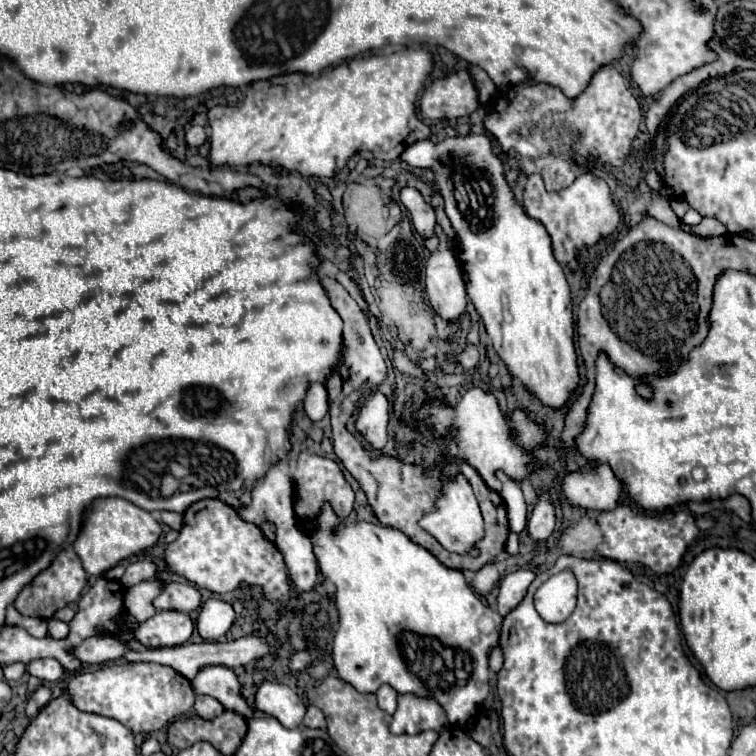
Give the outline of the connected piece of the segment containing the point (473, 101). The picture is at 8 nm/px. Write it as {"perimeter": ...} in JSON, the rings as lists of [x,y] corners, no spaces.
{"perimeter":[[[467,70],[435,80],[421,96],[423,118],[461,118],[479,106],[477,90]]]}

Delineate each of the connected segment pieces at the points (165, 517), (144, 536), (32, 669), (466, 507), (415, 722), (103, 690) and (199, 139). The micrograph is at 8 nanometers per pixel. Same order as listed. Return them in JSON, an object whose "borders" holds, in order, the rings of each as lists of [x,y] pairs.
{"borders":[[[[161,512],[161,520],[173,530],[181,530],[183,526],[183,516],[177,512]]],[[[105,498],[103,502],[93,502],[85,514],[83,528],[73,544],[79,554],[83,568],[91,576],[101,576],[105,570],[117,566],[121,560],[149,550],[159,536],[163,534],[161,524],[143,508],[123,500],[123,498]]],[[[43,658],[43,660],[35,660],[27,664],[27,672],[45,682],[57,682],[63,676],[65,668],[55,658]]],[[[457,476],[457,482],[445,482],[443,486],[443,496],[437,500],[437,510],[431,514],[425,514],[419,520],[419,526],[427,530],[431,536],[439,540],[439,544],[445,550],[457,552],[457,554],[477,554],[473,544],[479,541],[484,533],[484,520],[480,511],[479,504],[471,492],[471,486],[463,476]]],[[[401,694],[389,730],[393,734],[419,734],[423,730],[441,732],[447,728],[447,716],[441,704],[431,696]]],[[[111,662],[95,672],[81,672],[69,682],[69,694],[81,710],[115,718],[131,732],[141,734],[165,728],[177,716],[189,712],[195,702],[195,690],[187,678],[169,666],[153,662]]],[[[191,126],[187,132],[185,132],[185,142],[187,142],[187,146],[191,146],[191,148],[197,148],[197,146],[201,146],[203,142],[205,142],[205,130],[203,130],[203,126]]]]}

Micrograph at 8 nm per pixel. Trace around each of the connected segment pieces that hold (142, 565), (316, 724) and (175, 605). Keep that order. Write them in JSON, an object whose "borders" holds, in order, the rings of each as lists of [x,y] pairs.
{"borders":[[[[143,560],[143,562],[133,562],[127,566],[123,578],[121,578],[121,584],[125,586],[135,586],[143,580],[151,580],[155,578],[157,574],[157,566],[151,562],[151,560]]],[[[307,706],[307,714],[303,718],[303,724],[307,728],[325,728],[325,716],[317,706]]],[[[165,584],[163,594],[155,598],[155,608],[157,610],[177,610],[177,612],[193,612],[201,606],[201,594],[197,588],[189,584]]]]}

